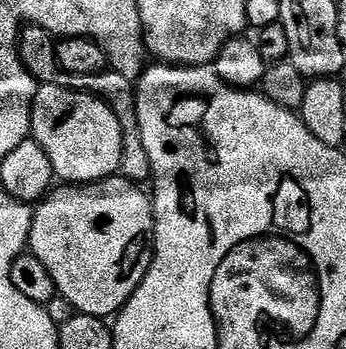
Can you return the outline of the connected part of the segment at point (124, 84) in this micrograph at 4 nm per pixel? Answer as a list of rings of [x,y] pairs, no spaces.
[[[29,24],[21,27],[18,35],[18,55],[24,64],[24,68],[33,76],[34,81],[48,86],[59,86],[69,90],[83,90],[85,94],[95,94],[98,98],[103,98],[116,112],[116,120],[120,120],[120,132],[124,140],[122,149],[121,177],[135,184],[146,184],[151,181],[150,161],[148,152],[144,152],[144,140],[140,136],[140,120],[138,119],[138,96],[135,83],[128,76],[120,76],[120,72],[109,68],[102,70],[99,74],[82,75],[81,72],[63,74],[58,66],[54,47],[55,39],[44,28],[31,26]]]

